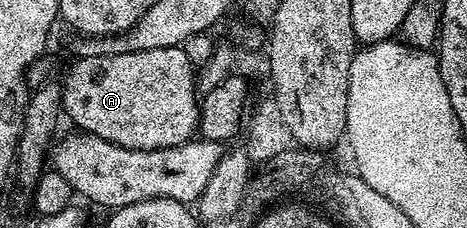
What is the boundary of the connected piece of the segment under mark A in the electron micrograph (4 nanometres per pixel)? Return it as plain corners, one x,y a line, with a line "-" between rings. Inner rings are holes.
179,46
160,47
156,51
132,51
128,55
112,55
111,57
80,57
73,62
75,65
66,73
66,81
62,86
62,107
65,116
75,121
77,128
83,133
90,133
94,137
104,139
108,143
117,143
120,147
129,149
163,149
191,140
198,127
198,110
200,108
200,89
194,86
194,73
196,67
188,59
188,55

